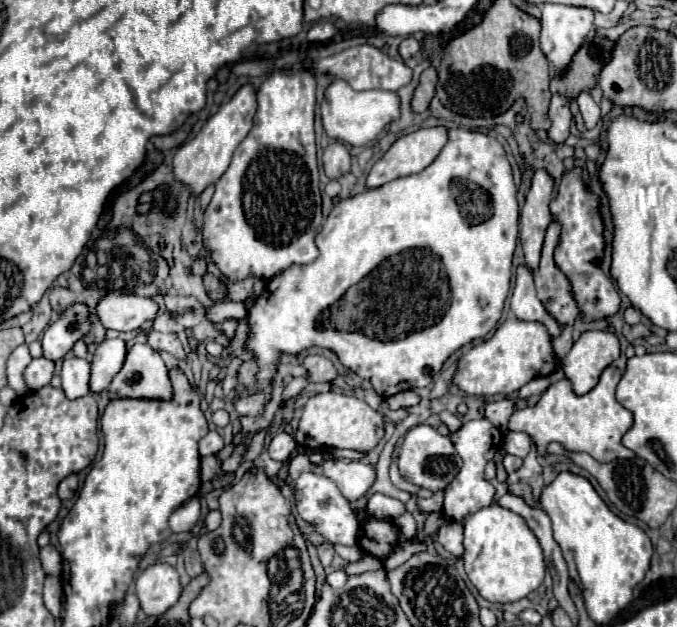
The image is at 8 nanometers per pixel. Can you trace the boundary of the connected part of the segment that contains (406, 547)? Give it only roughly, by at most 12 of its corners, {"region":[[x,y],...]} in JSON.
{"region":[[424,541],[400,543],[384,567],[396,569],[414,553],[426,551]]}

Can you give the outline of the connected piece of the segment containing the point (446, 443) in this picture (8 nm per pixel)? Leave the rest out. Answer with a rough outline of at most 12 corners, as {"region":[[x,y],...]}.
{"region":[[412,427],[398,469],[406,481],[440,491],[462,459],[450,437]]}

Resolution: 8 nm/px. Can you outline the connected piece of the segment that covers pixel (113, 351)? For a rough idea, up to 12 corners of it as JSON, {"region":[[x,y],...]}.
{"region":[[104,339],[92,359],[92,393],[108,389],[124,365],[124,339]]}

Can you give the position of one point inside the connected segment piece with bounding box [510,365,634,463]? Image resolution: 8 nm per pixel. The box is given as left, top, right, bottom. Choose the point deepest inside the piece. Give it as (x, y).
(596, 422)

